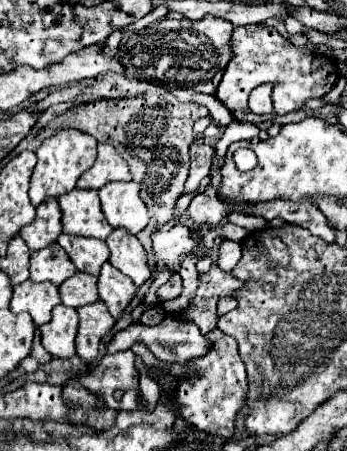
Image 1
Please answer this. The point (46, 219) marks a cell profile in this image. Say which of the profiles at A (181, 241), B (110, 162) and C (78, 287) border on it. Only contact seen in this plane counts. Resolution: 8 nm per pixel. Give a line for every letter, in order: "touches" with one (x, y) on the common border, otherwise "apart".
A: apart
B: apart
C: apart

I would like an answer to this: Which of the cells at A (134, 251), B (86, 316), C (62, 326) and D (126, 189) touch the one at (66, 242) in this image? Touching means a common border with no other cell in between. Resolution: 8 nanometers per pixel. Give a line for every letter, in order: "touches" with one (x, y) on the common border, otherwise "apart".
A: touches (108, 250)
B: apart
C: apart
D: apart

